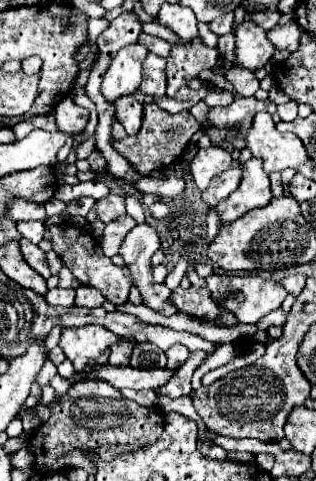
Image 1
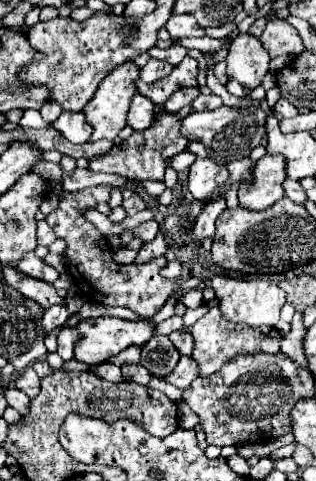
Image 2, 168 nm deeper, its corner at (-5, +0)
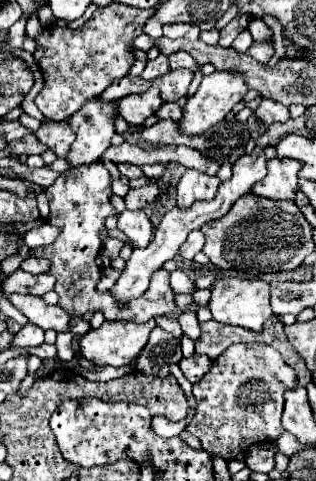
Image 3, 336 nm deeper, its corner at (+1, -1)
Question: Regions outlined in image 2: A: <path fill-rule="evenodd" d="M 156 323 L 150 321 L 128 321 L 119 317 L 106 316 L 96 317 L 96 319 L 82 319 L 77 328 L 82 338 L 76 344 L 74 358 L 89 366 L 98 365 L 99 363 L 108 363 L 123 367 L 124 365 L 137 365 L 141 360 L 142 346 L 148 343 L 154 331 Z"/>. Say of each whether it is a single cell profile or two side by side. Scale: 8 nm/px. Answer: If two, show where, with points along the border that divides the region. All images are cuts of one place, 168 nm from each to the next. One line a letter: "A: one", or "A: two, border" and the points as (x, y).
A: two, border (142, 345), (132, 344), (127, 346), (104, 361)

